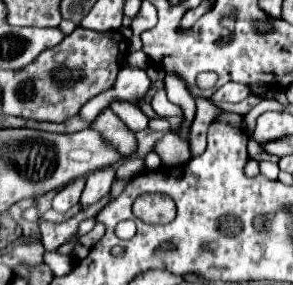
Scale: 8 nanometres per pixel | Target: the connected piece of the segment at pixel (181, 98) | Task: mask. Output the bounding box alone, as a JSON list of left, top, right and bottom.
[165,73,195,139]

